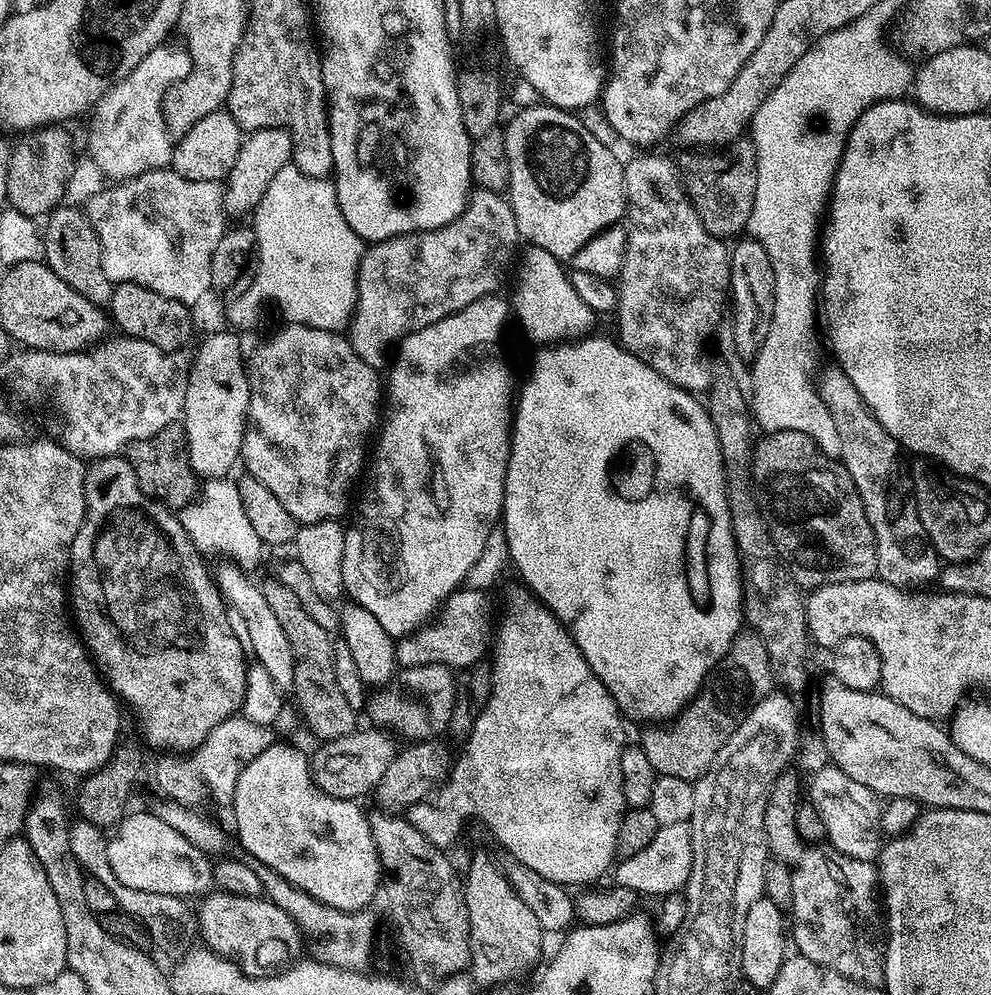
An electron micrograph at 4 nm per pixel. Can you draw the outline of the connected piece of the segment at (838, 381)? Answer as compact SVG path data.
M836 368L823 369L818 380L818 389L823 398L829 413L833 416L834 430L838 432L838 442L840 443L839 459L844 468L850 474L858 494L862 498L862 506L869 524L877 533L889 532L892 536L897 536L903 542L915 541L918 537L925 535L924 527L918 515L918 508L912 504L892 504L892 495L896 492L896 444L897 441L885 432L884 427L876 421L876 413L862 399L862 393L856 388L851 379L849 381Z

